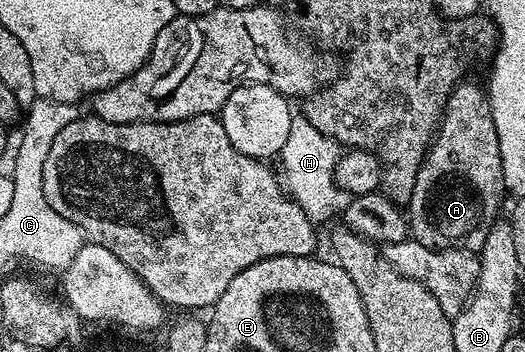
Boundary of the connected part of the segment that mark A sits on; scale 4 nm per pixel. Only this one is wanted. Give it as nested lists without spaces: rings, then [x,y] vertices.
[[[472,80],[460,82],[453,90],[445,114],[441,117],[432,146],[419,168],[411,200],[407,204],[407,221],[412,237],[424,246],[438,248],[480,248],[493,223],[498,221],[501,201],[507,198],[503,160],[499,152],[499,132],[495,132],[489,95]]]

